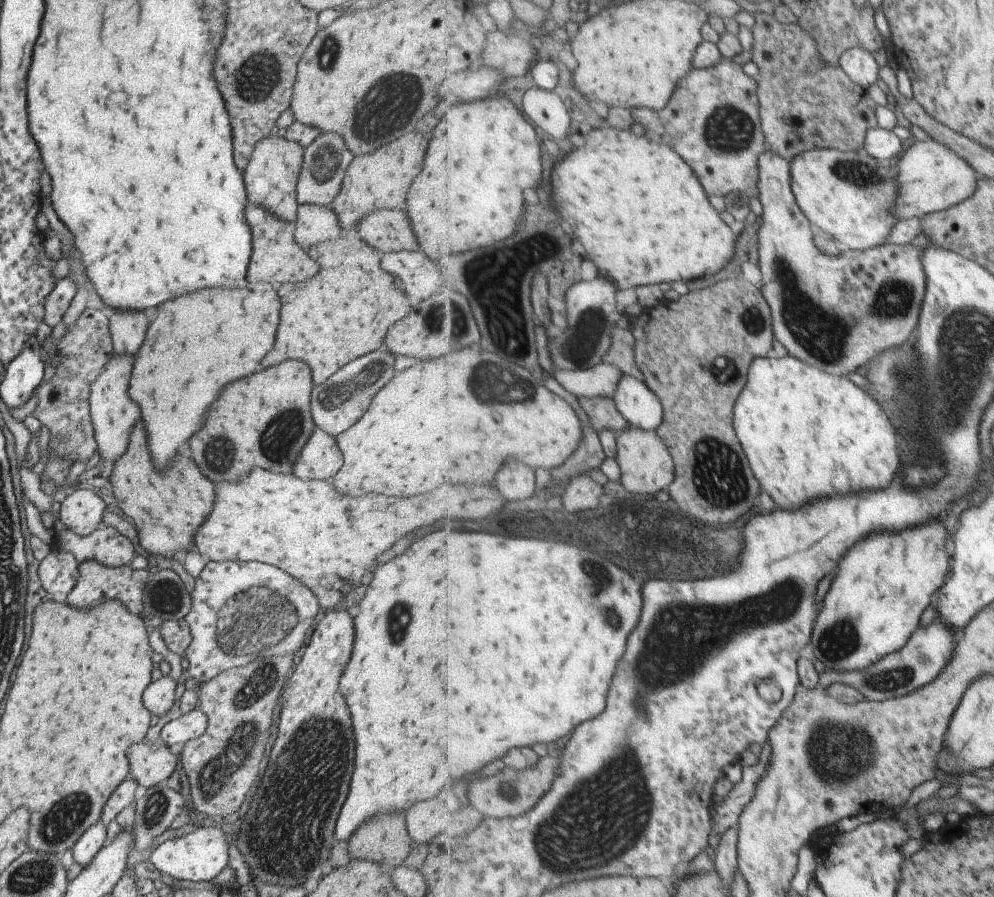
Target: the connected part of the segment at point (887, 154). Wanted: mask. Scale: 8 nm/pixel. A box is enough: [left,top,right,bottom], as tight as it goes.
[863,126,903,163]

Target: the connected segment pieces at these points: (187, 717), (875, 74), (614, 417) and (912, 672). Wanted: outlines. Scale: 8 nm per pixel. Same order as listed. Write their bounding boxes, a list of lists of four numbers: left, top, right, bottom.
[[158,708,207,756],[839,48,880,89],[585,396,630,434],[820,618,956,701]]

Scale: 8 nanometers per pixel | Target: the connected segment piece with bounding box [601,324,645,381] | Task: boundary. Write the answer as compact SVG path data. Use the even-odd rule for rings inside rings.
M615 324L611 332L611 346L608 353L601 360L618 366L623 374L636 376L639 380L645 380L643 372L633 360L633 344L635 337L631 328L621 328Z

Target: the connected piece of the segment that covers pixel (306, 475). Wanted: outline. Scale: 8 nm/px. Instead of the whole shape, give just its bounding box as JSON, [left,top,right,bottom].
[291,427,341,480]

